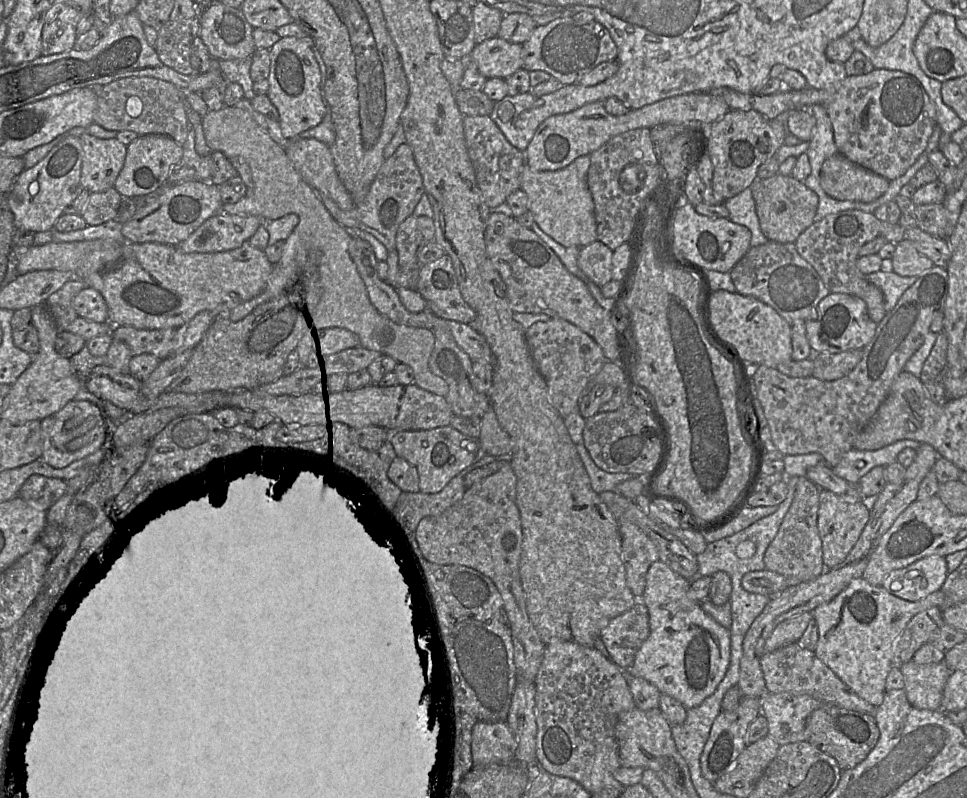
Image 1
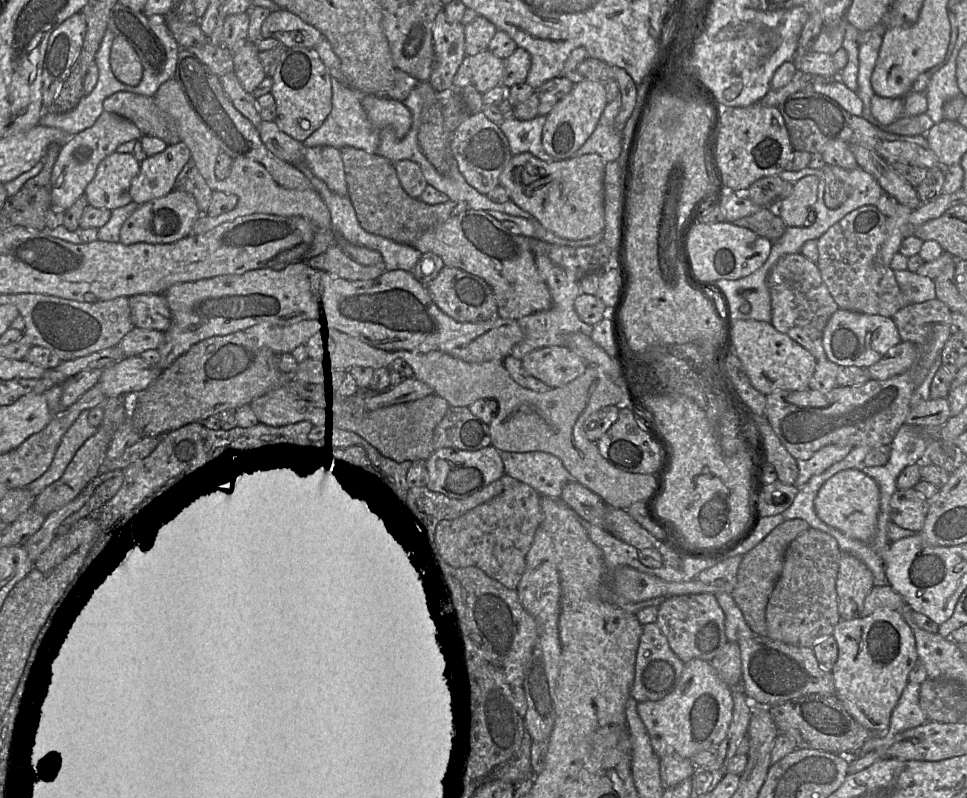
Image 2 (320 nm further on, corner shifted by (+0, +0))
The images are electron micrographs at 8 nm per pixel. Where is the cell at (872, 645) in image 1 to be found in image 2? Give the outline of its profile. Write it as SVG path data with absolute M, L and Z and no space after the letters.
M877 609L868 616L840 620L833 630L838 657L831 671L835 696L853 719L873 734L884 734L890 724L891 713L908 682L908 675L918 661L916 641L910 626L895 610Z

